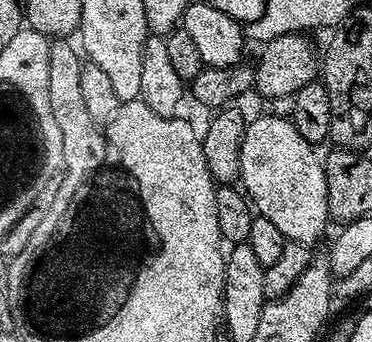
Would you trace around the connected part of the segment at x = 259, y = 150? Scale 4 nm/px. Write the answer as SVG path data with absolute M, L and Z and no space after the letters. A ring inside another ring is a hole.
M265 113L261 119L247 124L242 137L240 150L240 178L243 190L246 192L253 208L266 221L270 221L284 234L284 238L293 243L316 245L324 235L324 230L330 227L328 217L328 198L326 197L326 173L321 156L316 156L317 148L294 129L291 119L283 119L271 113Z

